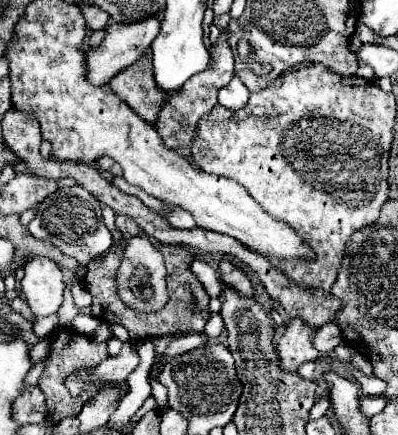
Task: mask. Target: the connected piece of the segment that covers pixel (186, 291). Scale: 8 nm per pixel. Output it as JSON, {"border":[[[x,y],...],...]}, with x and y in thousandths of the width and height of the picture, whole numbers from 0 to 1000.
{"border":[[[377,547],[377,556],[412,584],[412,602],[417,602],[417,653],[422,653],[422,694],[407,713],[392,717],[392,726],[377,726],[362,745],[357,772],[412,772],[412,768],[457,768],[457,763],[508,763],[513,745],[528,726],[523,713],[523,676],[513,671],[508,653],[492,644],[492,634],[482,634],[477,625],[477,602],[487,598],[482,584],[472,584],[457,566],[417,566],[402,561],[397,552]]]}

